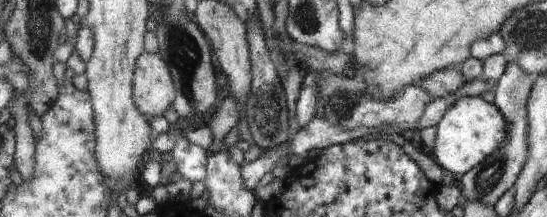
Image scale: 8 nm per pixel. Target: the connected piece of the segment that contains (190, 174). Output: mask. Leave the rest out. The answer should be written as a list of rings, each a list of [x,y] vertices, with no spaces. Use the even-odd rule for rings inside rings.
[[[182,136],[172,148],[172,158],[177,164],[177,172],[191,182],[204,181],[207,176],[206,162],[208,150],[199,145],[189,144],[186,136]]]

